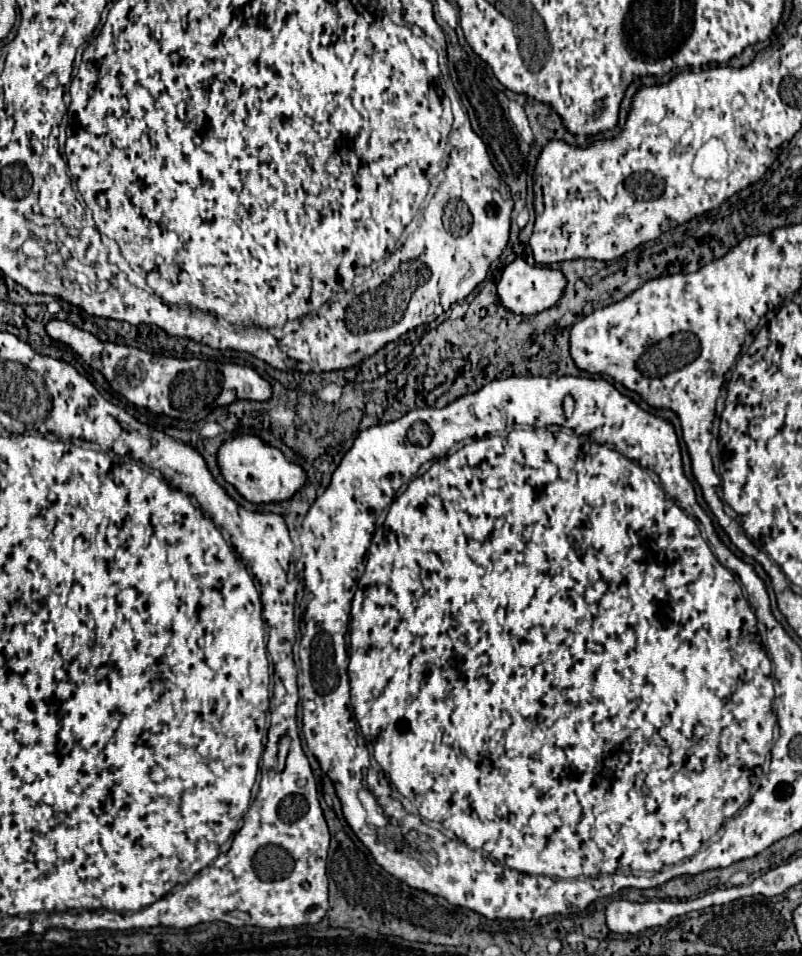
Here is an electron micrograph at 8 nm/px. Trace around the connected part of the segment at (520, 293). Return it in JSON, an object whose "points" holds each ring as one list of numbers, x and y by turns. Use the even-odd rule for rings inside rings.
{"points":[[516,259,504,267,500,281,498,281,498,299,502,307,516,315,536,315,540,311,550,309,560,297,566,285,564,275,558,269,548,267,530,267,524,259]]}

